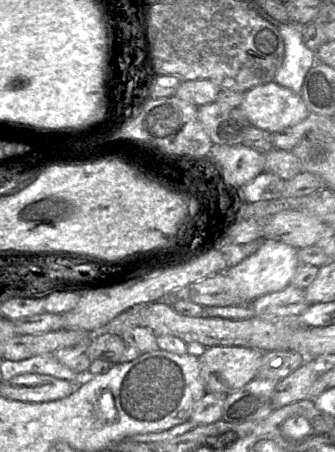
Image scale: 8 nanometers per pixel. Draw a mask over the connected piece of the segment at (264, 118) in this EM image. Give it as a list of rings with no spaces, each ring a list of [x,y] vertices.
[[[275,81],[246,91],[239,108],[252,126],[270,133],[295,126],[310,113],[300,94]]]

